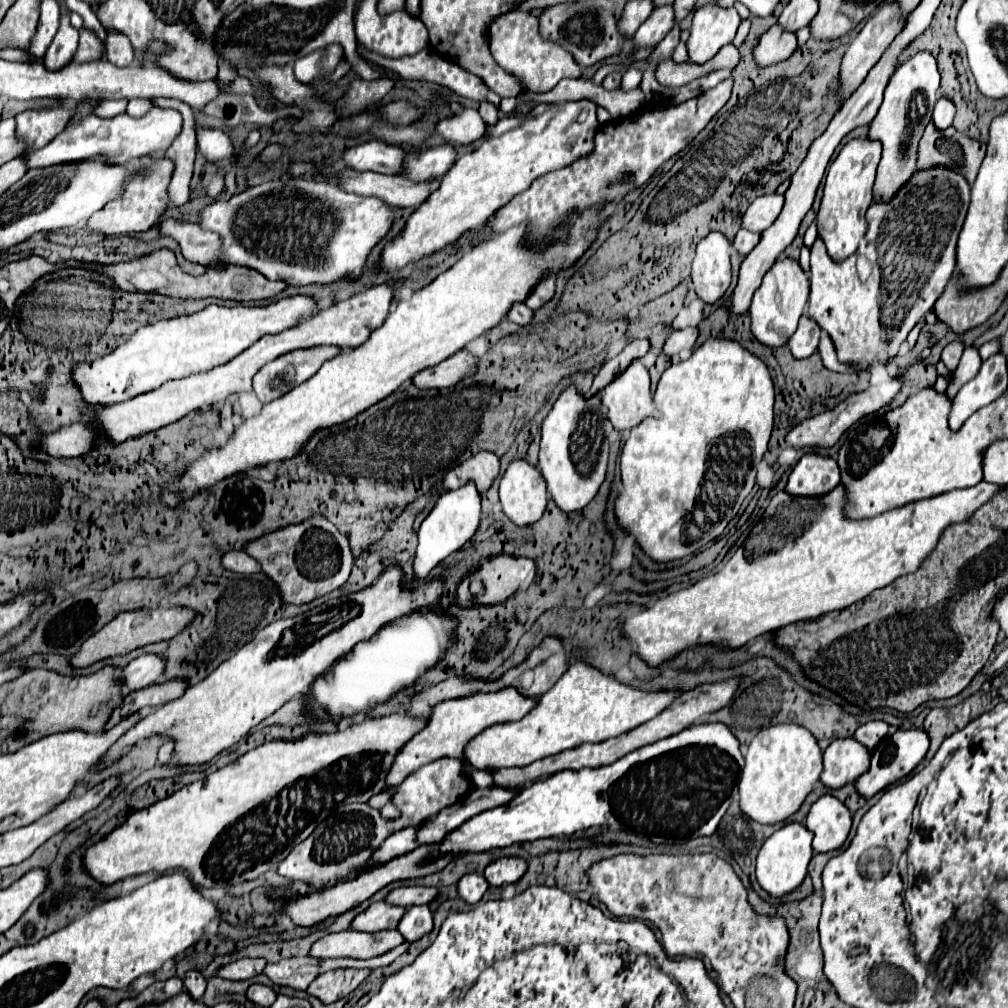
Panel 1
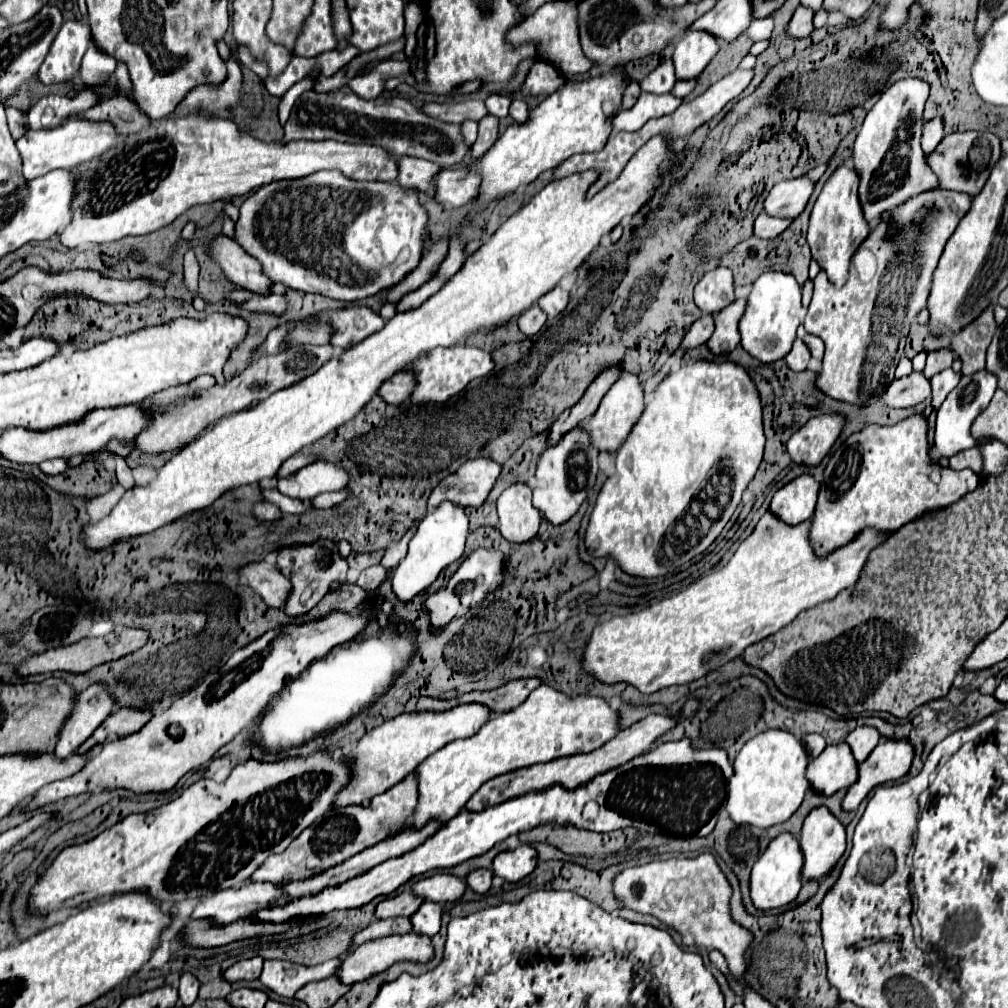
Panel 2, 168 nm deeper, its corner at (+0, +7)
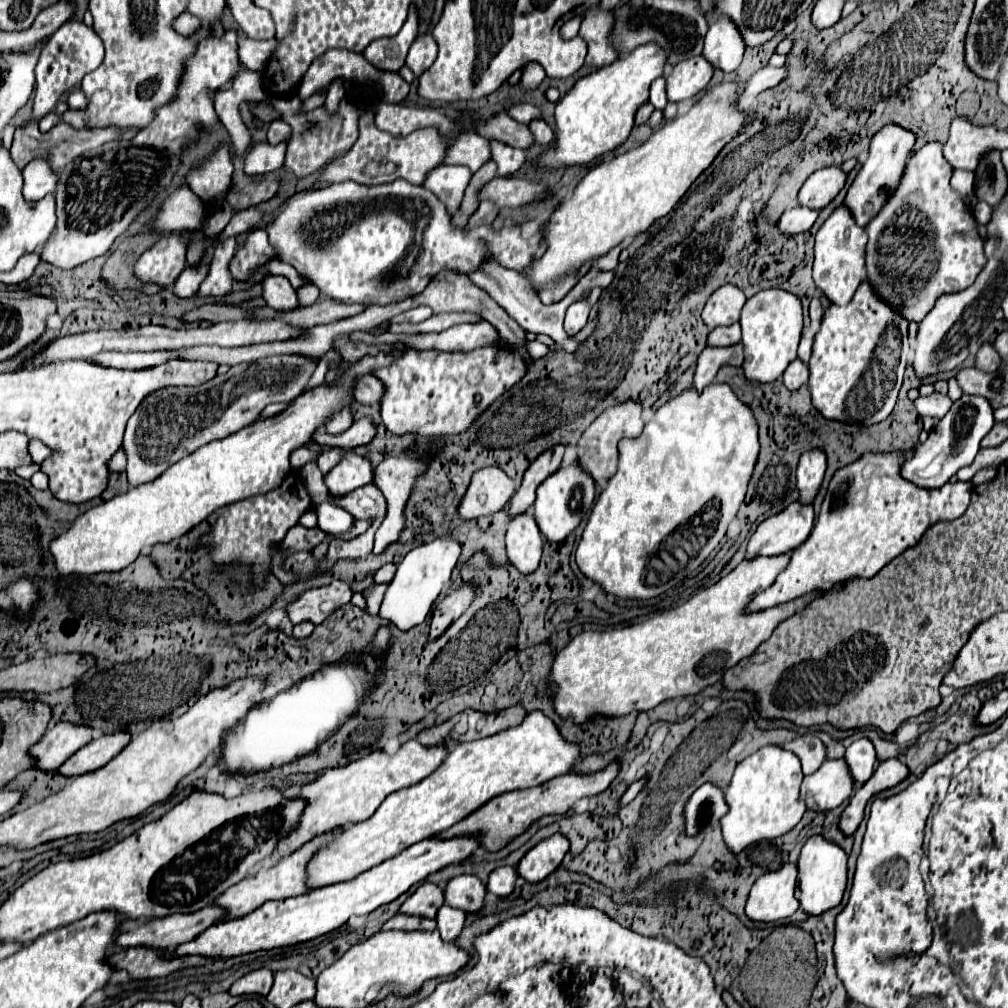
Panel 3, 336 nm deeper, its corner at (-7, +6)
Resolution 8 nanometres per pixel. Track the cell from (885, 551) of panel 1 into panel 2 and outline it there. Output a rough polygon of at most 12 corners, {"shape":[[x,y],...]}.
{"shape":[[766,513],[724,569],[600,621],[584,673],[688,685],[856,583]]}

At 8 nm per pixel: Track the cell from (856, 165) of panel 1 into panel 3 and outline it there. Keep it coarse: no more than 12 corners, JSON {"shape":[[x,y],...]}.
{"shape":[[845,204],[815,236],[813,280],[851,302],[865,274],[867,232]]}

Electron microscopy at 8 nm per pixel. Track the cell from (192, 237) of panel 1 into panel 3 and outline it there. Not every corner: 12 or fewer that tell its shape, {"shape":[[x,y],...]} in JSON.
{"shape":[[267,274],[263,300],[273,310],[299,306],[285,276]]}

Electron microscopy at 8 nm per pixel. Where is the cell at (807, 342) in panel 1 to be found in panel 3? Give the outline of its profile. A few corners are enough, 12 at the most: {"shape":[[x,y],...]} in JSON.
{"shape":[[793,360],[783,372],[783,384],[797,390],[807,384],[807,364]]}

